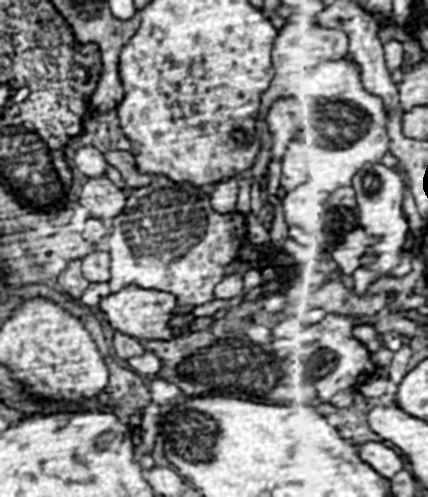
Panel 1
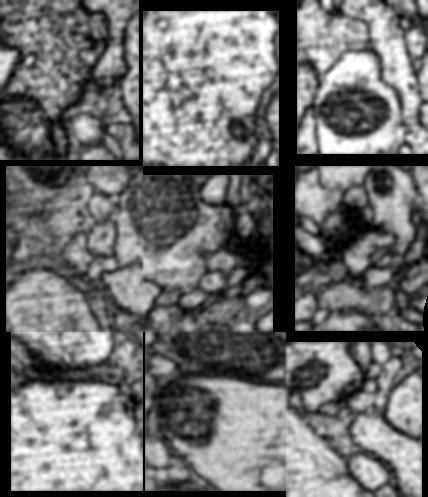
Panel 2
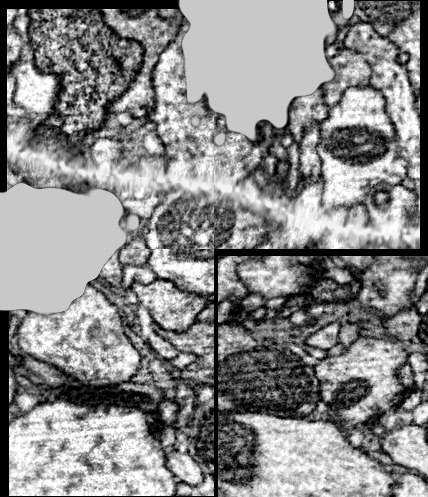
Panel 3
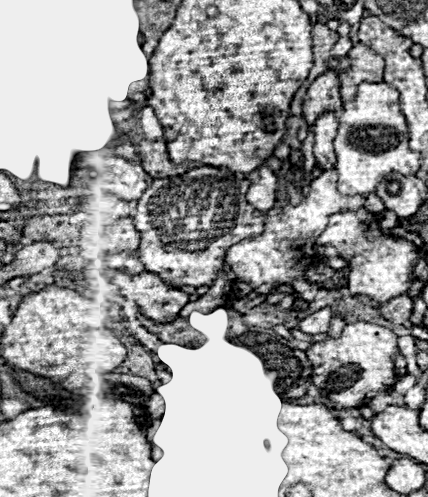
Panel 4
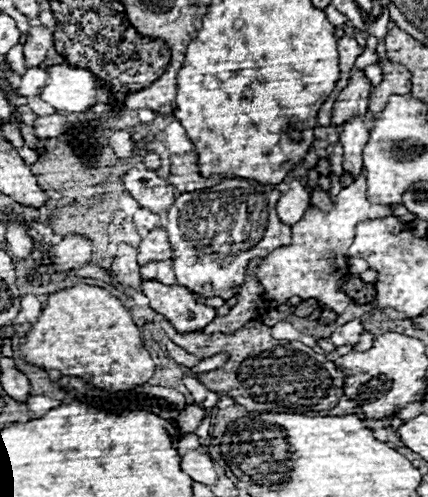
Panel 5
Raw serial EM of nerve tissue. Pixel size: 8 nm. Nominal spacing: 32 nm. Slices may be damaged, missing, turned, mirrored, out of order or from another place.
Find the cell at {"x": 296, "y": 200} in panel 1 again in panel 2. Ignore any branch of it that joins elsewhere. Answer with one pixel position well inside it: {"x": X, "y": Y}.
{"x": 312, "y": 200}

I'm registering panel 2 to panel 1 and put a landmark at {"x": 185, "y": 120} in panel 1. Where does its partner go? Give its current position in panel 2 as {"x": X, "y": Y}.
{"x": 185, "y": 112}

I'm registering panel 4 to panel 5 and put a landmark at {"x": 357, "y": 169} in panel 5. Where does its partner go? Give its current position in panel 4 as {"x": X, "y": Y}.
{"x": 328, "y": 158}

